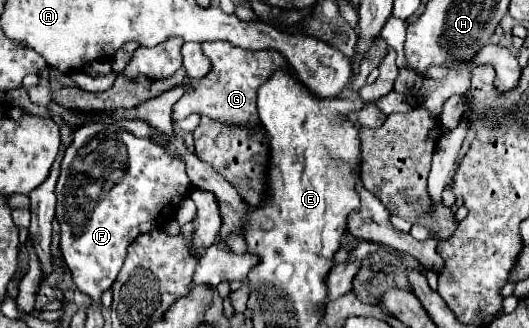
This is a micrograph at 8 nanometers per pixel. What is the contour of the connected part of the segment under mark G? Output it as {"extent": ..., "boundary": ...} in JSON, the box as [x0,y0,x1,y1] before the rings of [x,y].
{"extent":[171,42,289,124],"boundary":[[[203,42],[201,46],[203,46],[203,54],[211,60],[211,72],[201,80],[191,80],[191,78],[185,80],[185,84],[191,84],[193,90],[187,92],[173,106],[171,118],[179,122],[189,114],[199,112],[199,114],[209,116],[213,120],[225,120],[225,124],[253,124],[253,120],[259,122],[259,116],[257,116],[257,86],[263,84],[273,72],[287,70],[289,68],[287,60],[277,50],[243,50],[243,48],[237,48],[229,42]]]}

